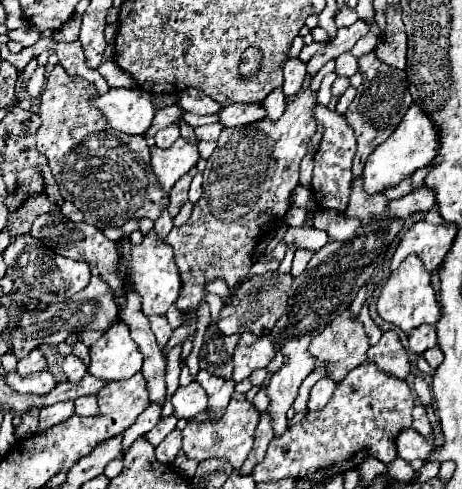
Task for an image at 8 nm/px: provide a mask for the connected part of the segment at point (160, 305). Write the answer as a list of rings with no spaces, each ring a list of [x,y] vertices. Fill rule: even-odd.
[[[153,230],[143,236],[141,244],[125,240],[119,248],[119,254],[125,262],[125,288],[135,292],[141,298],[143,314],[165,314],[167,308],[177,300],[177,290],[181,290],[181,278],[173,262],[173,250],[165,244]]]

